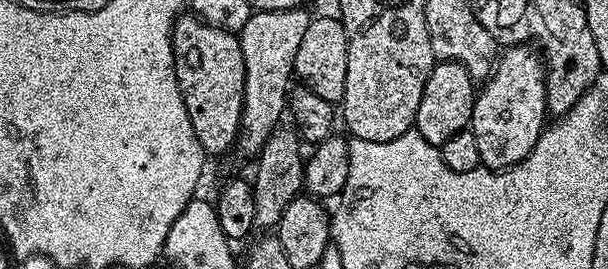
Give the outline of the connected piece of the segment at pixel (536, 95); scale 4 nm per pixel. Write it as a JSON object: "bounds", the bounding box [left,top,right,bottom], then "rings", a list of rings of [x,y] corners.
{"bounds":[468,45,547,170],"rings":[[[526,45],[507,48],[497,58],[494,72],[477,90],[472,107],[468,128],[476,135],[482,165],[500,170],[520,163],[536,147],[547,124],[546,70],[541,56]]]}

